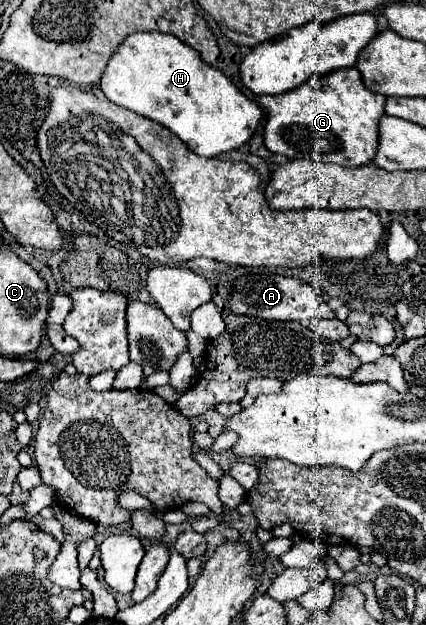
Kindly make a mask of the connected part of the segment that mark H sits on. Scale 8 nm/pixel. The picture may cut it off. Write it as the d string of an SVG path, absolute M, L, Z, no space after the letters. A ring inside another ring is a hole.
M168 33L128 35L114 49L100 89L112 103L170 129L200 157L218 157L238 149L252 137L262 119L262 109L222 71L204 63L198 51Z

